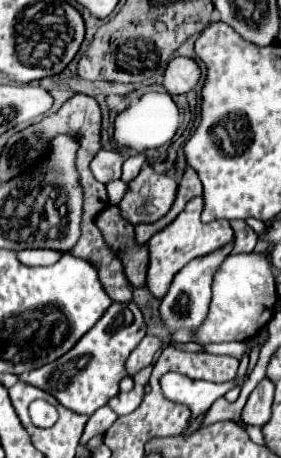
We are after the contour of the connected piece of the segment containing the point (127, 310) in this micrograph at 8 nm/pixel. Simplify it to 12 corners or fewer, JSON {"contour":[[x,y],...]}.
{"contour":[[113,303],[77,345],[19,381],[91,415],[119,393],[145,337]]}

